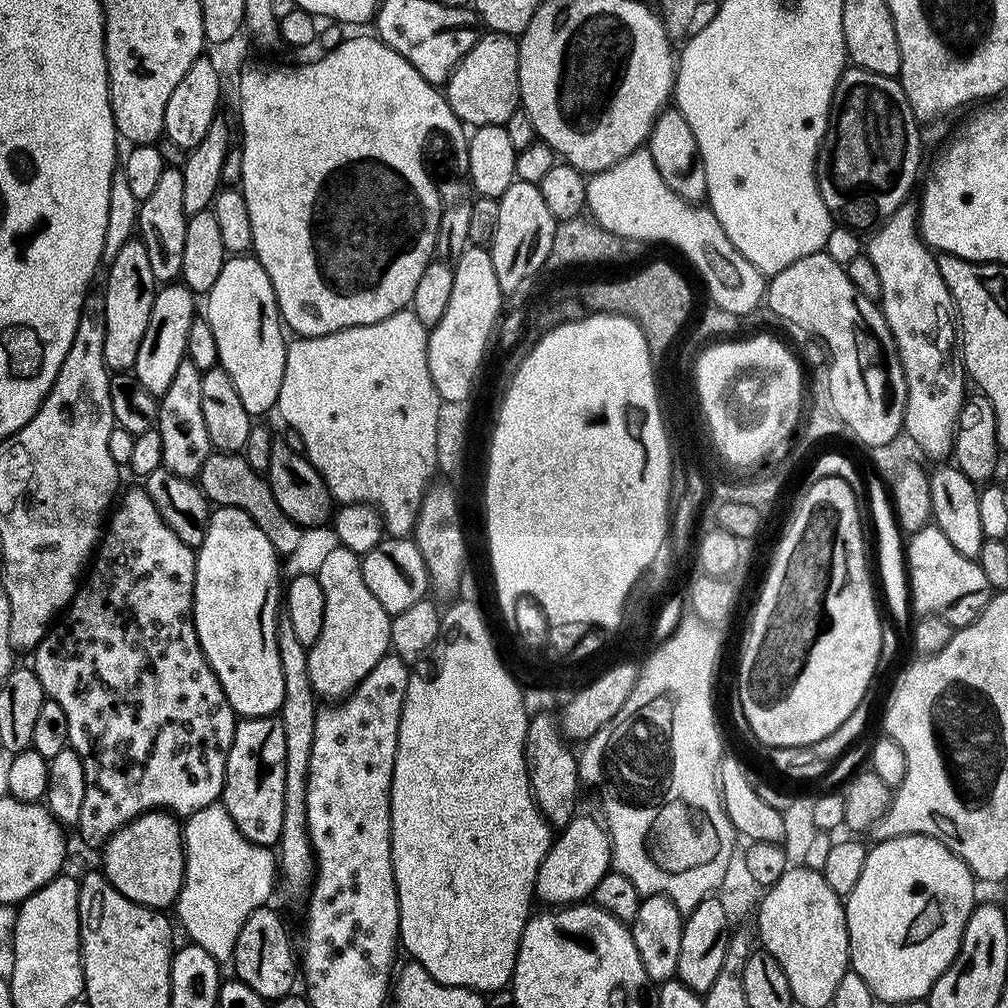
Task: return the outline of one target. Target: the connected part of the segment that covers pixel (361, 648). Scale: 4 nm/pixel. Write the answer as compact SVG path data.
M333 546L320 560L320 569L315 569L314 575L321 584L322 597L325 599L324 617L322 618L322 630L317 641L308 648L308 670L310 682L317 697L325 701L336 702L347 697L360 685L360 680L378 666L382 657L389 655L392 643L392 617L386 610L382 610L382 602L370 594L366 582L362 578L361 557L349 548Z

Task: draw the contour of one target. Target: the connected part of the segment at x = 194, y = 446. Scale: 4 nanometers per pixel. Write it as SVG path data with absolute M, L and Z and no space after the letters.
M184 359L178 366L166 394L159 397L154 423L162 434L162 465L174 474L189 478L199 477L206 458L214 449L210 434L206 434L206 422L202 419L202 378L198 366Z

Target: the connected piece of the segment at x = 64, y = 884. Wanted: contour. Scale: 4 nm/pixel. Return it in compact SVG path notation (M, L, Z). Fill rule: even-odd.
M61 874L46 886L20 901L16 908L16 925L12 952L12 973L7 977L8 987L13 984L84 984L84 967L80 961L80 919L78 918L78 898L80 882L74 875Z

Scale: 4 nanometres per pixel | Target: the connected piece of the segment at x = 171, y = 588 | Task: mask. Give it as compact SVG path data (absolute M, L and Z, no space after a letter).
M143 487L132 488L124 497L122 496L111 509L110 519L103 529L98 547L94 552L94 559L87 569L88 584L79 585L78 594L72 597L72 603L55 621L54 627L48 635L42 638L42 642L30 656L32 659L30 667L38 674L38 682L42 682L45 697L56 702L66 714L67 743L78 754L78 758L82 758L82 770L86 770L86 802L82 802L78 831L80 831L81 838L90 847L96 849L99 849L105 840L110 839L119 828L149 810L163 810L177 817L187 818L193 816L198 810L217 803L224 790L228 751L238 723L236 713L232 711L214 670L204 656L202 646L198 642L196 627L192 621L192 595L196 581L194 549L186 542L182 542L182 538L178 538L178 534L174 534L170 526L166 526L158 506L154 506L150 494Z

